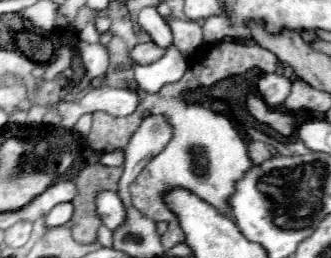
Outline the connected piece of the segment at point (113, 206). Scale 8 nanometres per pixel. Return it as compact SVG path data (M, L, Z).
M101 190L95 196L95 208L97 208L97 214L99 214L101 222L109 230L119 228L123 224L123 220L125 220L125 206L119 200L117 192L113 192L113 190Z

